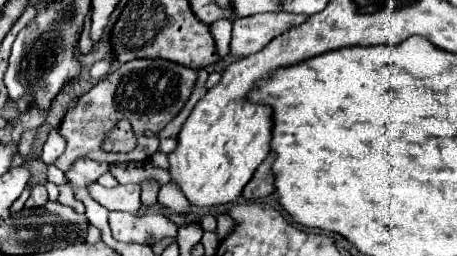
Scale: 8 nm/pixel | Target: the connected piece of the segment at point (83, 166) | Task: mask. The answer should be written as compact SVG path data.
M82 158L82 160L76 160L70 166L70 170L64 172L64 176L72 186L88 188L88 184L96 182L98 176L102 176L104 172L108 172L108 164L100 164L100 162L94 162L90 158Z

